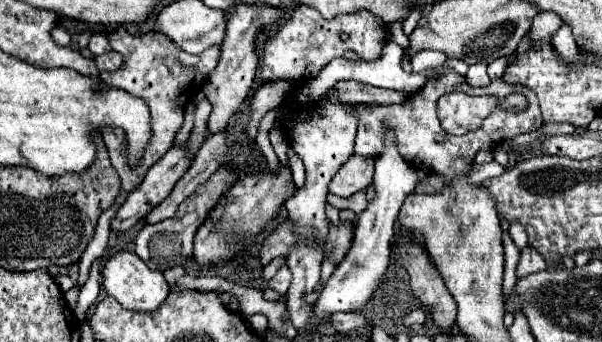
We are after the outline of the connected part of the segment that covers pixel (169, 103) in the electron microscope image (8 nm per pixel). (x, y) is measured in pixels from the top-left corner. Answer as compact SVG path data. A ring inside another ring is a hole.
M119 27L117 31L109 33L107 35L111 47L121 53L123 57L123 65L113 71L113 73L101 73L101 79L105 83L109 83L111 87L117 87L117 89L123 89L135 97L141 97L149 111L151 111L151 139L149 139L149 145L145 147L143 151L143 157L137 165L129 165L129 159L125 155L125 141L121 141L121 137L117 137L119 133L123 133L123 129L117 129L113 131L111 127L105 127L103 131L103 141L109 149L109 155L111 155L111 163L113 167L117 169L119 177L121 177L121 193L117 195L117 199L113 201L113 205L99 217L99 223L97 223L97 231L95 231L95 237L89 241L81 261L79 261L79 281L77 285L83 285L87 281L87 275L89 275L89 267L93 263L93 259L101 257L105 253L105 241L109 237L109 225L111 225L111 219L115 215L115 211L125 203L127 195L141 183L141 179L145 177L145 173L149 171L149 167L153 167L163 155L165 151L169 151L169 147L173 145L173 139L175 139L175 133L179 131L181 123L183 123L183 113L185 113L185 105L191 100L191 96L195 93L199 93L203 81L213 71L213 67L217 65L219 61L219 47L213 45L209 49L205 49L201 55L191 55L191 53L185 53L181 51L169 37L161 35L161 33L145 33L145 35L129 35L123 27Z

